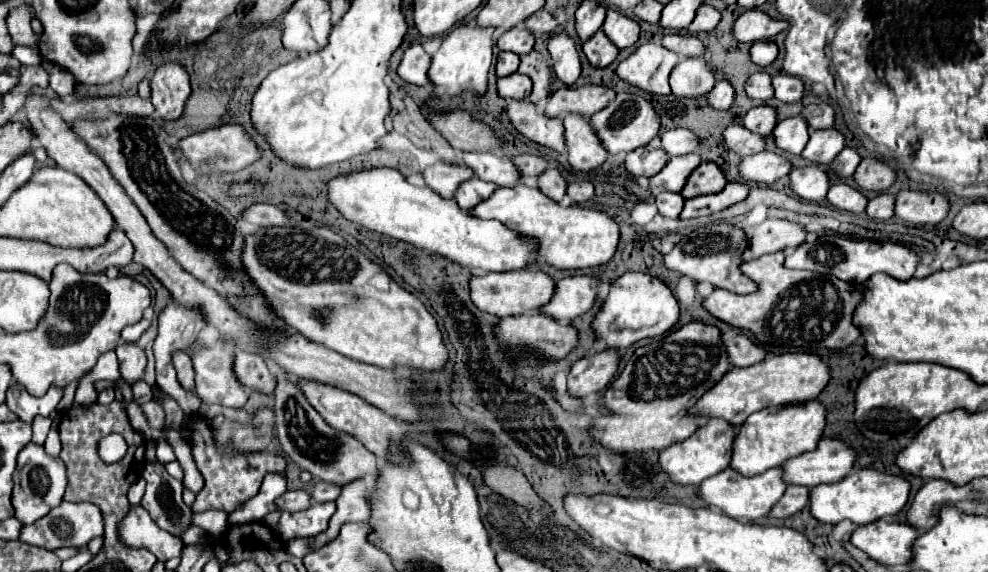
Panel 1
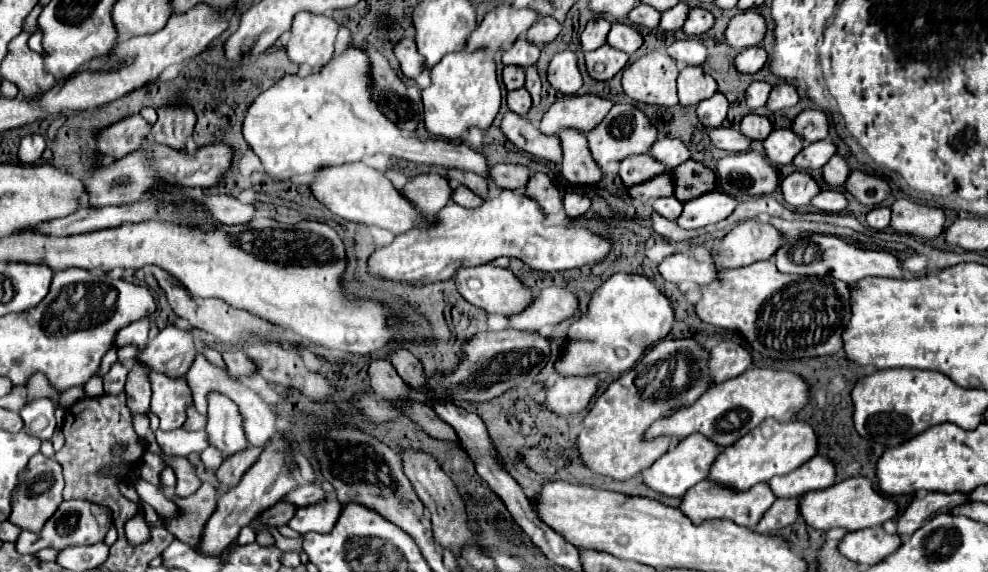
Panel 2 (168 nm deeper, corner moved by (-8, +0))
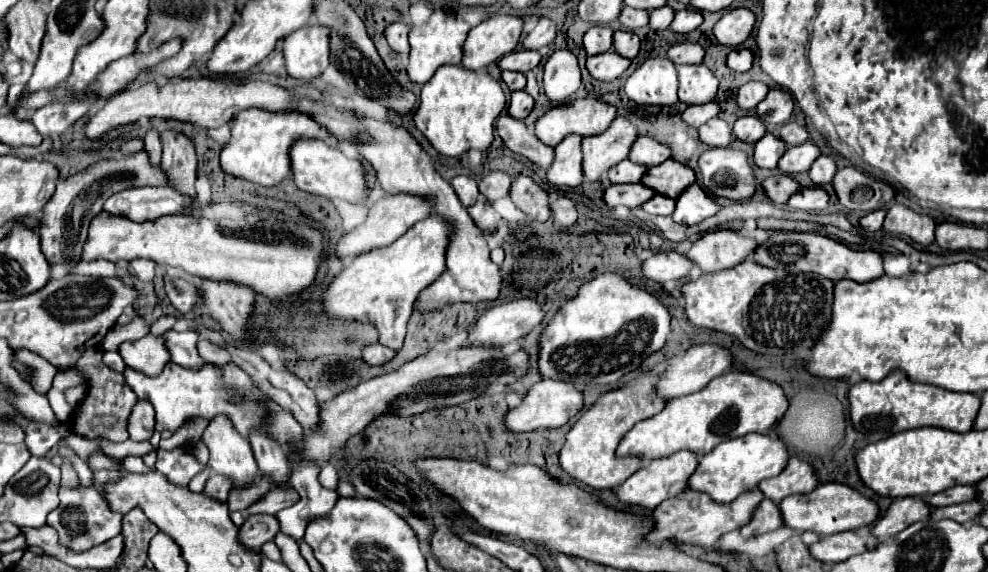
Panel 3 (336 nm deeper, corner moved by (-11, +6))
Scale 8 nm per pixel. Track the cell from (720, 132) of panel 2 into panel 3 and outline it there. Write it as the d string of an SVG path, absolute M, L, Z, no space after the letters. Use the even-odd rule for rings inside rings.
M715 118L711 122L707 122L705 126L699 128L699 138L709 144L709 146L731 146L731 142L735 140L733 136L733 126L727 124L721 118Z

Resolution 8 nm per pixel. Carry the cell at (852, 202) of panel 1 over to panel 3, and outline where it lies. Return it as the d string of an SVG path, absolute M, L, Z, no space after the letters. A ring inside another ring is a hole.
M807 186L797 194L793 194L787 206L795 210L805 210L805 212L821 212L829 206L829 194L821 186Z

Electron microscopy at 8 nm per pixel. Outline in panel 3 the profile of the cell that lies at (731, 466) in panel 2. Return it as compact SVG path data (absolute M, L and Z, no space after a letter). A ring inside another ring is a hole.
M745 434L743 438L731 438L731 442L723 442L723 446L715 446L711 454L699 458L699 466L689 478L687 488L707 492L717 502L731 502L739 494L753 490L761 480L779 476L783 466L787 466L789 450L775 438L775 434Z

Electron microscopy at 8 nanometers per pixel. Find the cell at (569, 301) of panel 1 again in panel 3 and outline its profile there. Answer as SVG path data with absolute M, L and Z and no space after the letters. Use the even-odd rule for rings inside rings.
M519 298L507 304L495 306L469 330L467 344L481 346L505 346L511 340L527 336L545 318L545 308L535 298Z

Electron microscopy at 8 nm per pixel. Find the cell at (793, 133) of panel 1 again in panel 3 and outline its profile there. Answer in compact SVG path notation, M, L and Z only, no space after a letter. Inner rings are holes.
M765 134L757 144L755 144L755 154L753 160L759 168L767 168L773 170L777 168L779 158L783 156L783 152L787 150L787 146L783 146L781 138L775 138L775 134Z

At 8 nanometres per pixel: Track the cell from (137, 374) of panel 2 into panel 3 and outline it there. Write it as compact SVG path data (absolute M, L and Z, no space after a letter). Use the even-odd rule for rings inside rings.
M137 400L129 414L129 436L131 440L149 440L155 426L155 410L151 402Z

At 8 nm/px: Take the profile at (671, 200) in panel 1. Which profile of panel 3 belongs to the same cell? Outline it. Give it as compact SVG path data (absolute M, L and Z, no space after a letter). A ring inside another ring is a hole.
M655 194L641 208L645 212L649 212L649 214L655 214L655 216L671 216L673 210L675 210L675 200L673 198L667 198L663 194Z

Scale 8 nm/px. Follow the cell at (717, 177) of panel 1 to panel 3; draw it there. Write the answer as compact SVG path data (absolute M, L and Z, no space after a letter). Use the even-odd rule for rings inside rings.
M669 158L663 164L649 168L645 172L645 176L641 178L641 182L645 186L655 188L663 196L669 196L669 198L677 200L679 194L687 186L695 184L695 172L693 172L693 168L689 168L689 166L685 166L685 164Z

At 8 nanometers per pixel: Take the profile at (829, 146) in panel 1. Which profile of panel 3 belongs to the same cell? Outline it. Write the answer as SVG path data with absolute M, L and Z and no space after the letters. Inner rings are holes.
M805 142L803 146L795 146L789 148L783 158L779 160L777 168L783 174L795 174L795 172L807 172L811 162L815 162L815 158L821 156L821 150L813 144L813 142Z

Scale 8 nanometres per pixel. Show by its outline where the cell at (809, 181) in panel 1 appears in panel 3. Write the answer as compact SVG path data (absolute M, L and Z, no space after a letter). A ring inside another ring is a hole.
M773 174L763 182L765 194L777 206L785 206L787 198L791 198L791 194L795 194L795 190L799 190L799 186L801 184L795 178L791 178L789 174Z

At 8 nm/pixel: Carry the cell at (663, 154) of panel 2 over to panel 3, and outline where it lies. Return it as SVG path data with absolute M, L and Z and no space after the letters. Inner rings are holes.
M641 136L633 144L629 158L633 162L639 162L639 164L645 164L645 166L657 166L657 164L665 162L667 158L671 158L671 148L657 142L651 136Z

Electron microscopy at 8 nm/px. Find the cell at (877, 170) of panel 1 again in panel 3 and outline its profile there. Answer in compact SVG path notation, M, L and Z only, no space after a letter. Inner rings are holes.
M845 166L837 170L833 178L835 192L839 196L839 202L849 208L857 210L861 206L861 212L873 212L889 204L889 200L895 196L895 190L879 178L873 178L855 166Z

